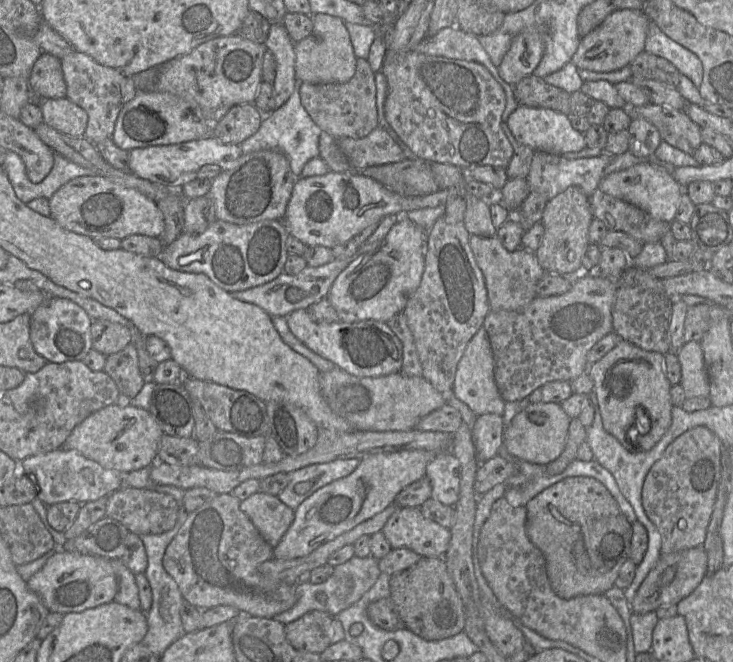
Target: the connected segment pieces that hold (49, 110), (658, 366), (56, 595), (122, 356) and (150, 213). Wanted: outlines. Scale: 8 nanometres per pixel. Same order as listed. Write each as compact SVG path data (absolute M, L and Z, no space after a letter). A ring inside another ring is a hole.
M68 98L42 99L40 109L43 122L53 129L72 137L84 137L87 112Z
M620 340L616 347L587 369L593 380L593 392L597 396L605 431L631 452L652 449L671 425L674 406L670 395L672 384L665 374L664 359L664 354L646 351L628 341ZM638 408L643 408L650 420L650 430L646 434L635 431Z
M61 551L48 558L45 565L27 582L41 603L50 612L63 614L95 608L112 602L118 590L118 581L110 559L88 553Z
M134 343L107 356L103 370L115 381L120 393L131 399L140 392L145 383L139 369L138 352Z
M80 176L68 181L49 199L50 217L61 227L74 233L98 238L118 238L120 240L134 234L160 237L165 230L165 221L157 203L139 191L118 184L102 176Z

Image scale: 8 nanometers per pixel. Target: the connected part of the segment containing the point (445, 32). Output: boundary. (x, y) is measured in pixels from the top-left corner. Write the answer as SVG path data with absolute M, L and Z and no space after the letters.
M457 26L441 29L435 35L426 37L415 49L422 53L450 59L473 61L482 64L505 92L506 106L502 122L507 123L509 116L519 106L513 92L513 86L506 83L498 73L478 37L461 30Z

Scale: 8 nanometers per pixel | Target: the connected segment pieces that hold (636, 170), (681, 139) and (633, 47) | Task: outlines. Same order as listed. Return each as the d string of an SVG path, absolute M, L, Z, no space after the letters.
M638 163L603 177L599 187L604 193L629 202L653 217L671 223L675 220L682 187L663 167Z
M654 103L628 108L632 116L651 122L662 140L686 153L694 154L702 143L701 127L684 110Z
M623 9L609 14L604 21L580 39L570 62L578 69L594 72L612 72L629 66L632 60L644 51L650 20L642 11Z

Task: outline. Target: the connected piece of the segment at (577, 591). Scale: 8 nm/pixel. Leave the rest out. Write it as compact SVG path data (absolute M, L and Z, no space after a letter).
M588 476L564 478L536 495L525 508L527 536L543 554L557 596L599 595L614 587L621 566L629 559L632 524L600 481Z

